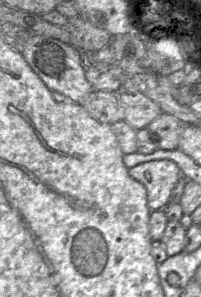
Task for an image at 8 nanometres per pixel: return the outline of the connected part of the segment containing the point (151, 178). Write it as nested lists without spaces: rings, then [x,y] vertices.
[[[168,159],[144,162],[129,169],[129,175],[145,186],[151,211],[164,210],[180,172],[179,166]]]

